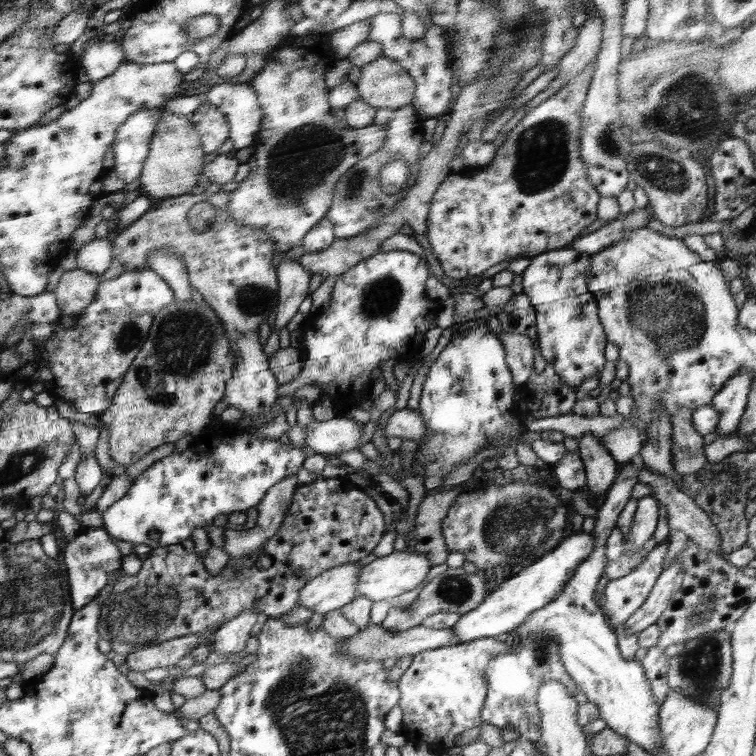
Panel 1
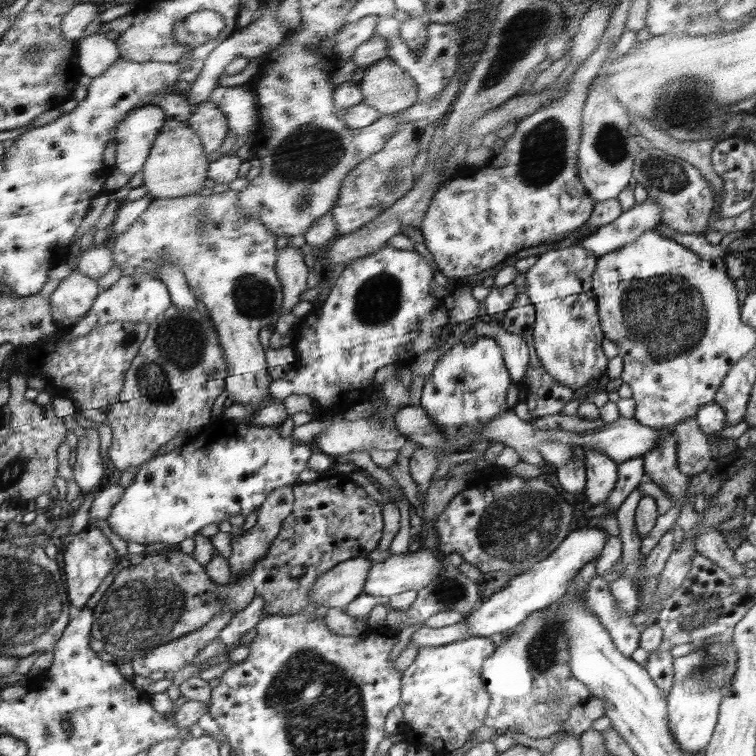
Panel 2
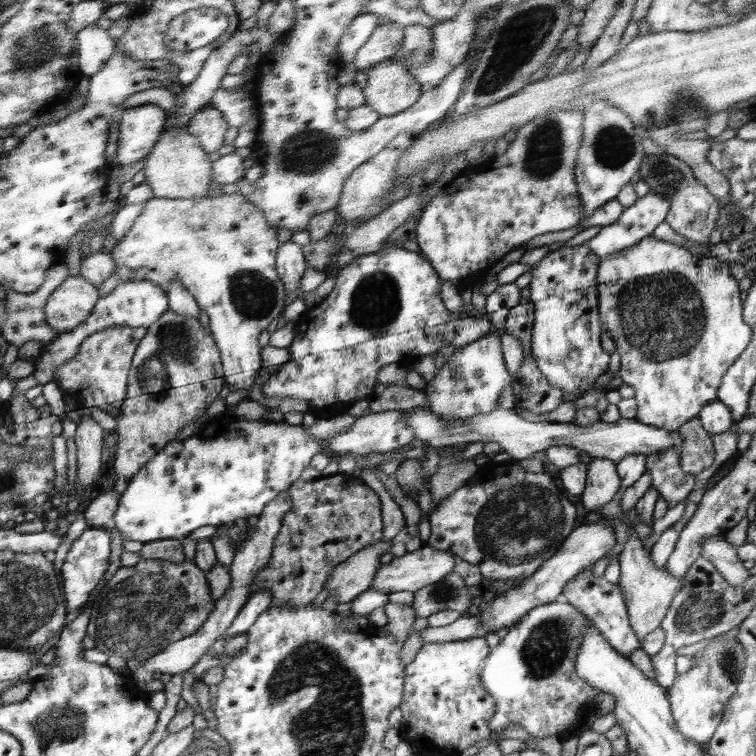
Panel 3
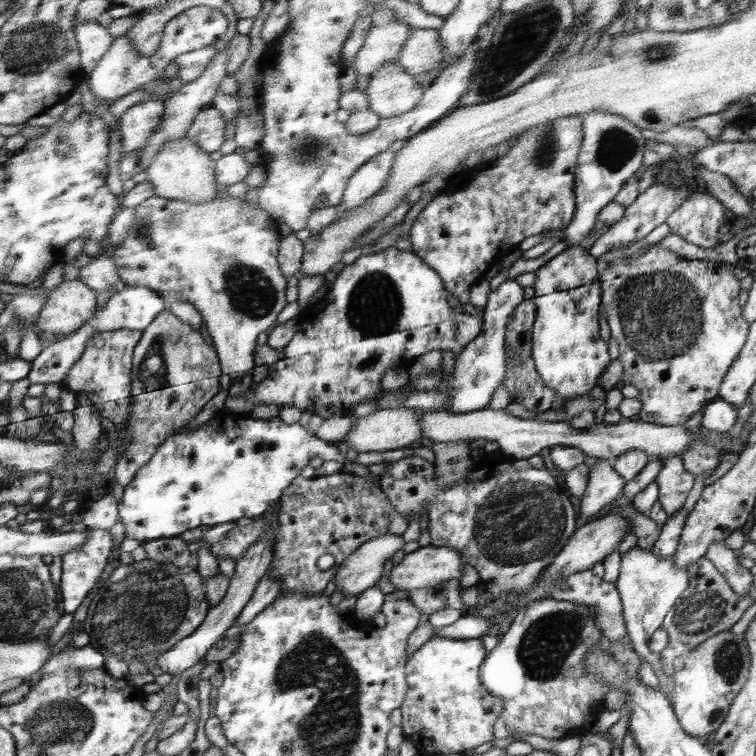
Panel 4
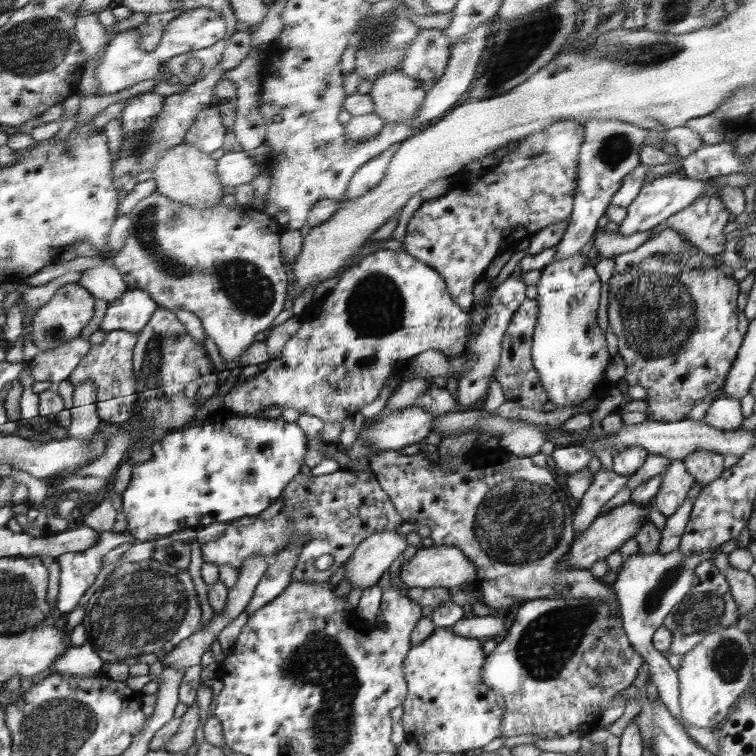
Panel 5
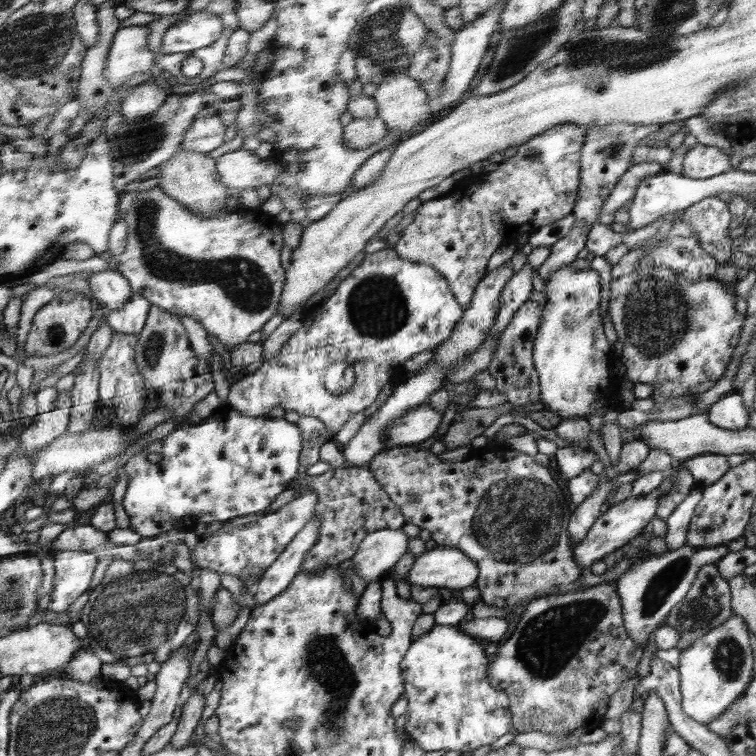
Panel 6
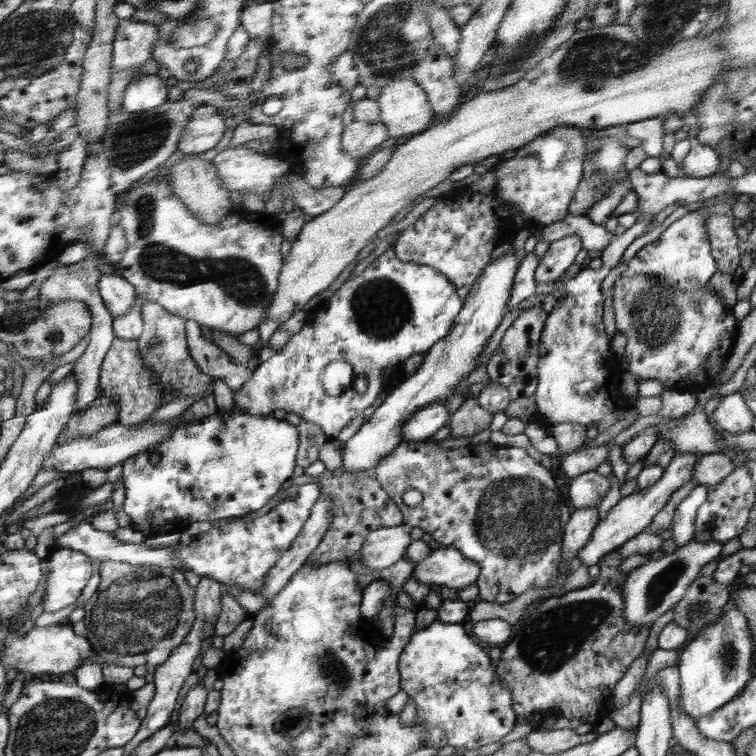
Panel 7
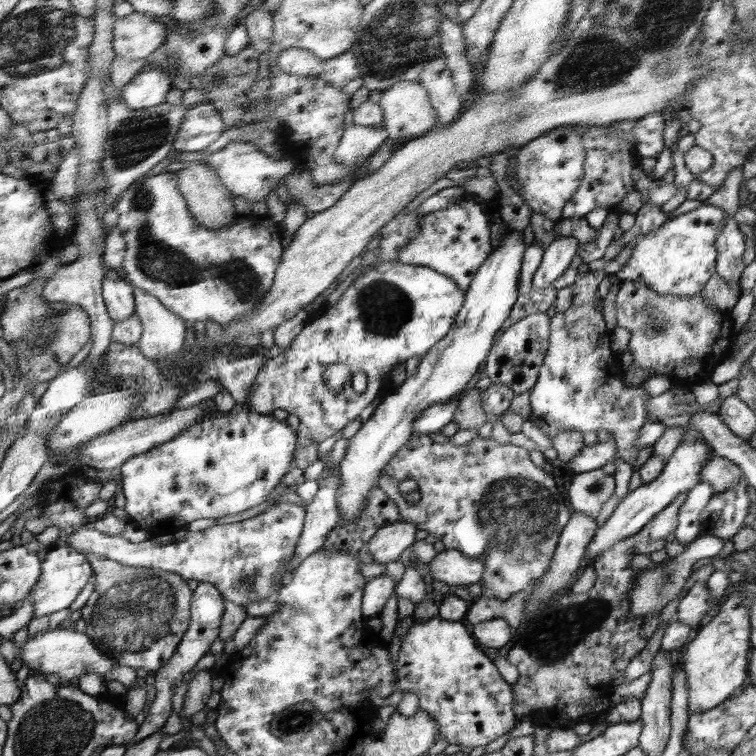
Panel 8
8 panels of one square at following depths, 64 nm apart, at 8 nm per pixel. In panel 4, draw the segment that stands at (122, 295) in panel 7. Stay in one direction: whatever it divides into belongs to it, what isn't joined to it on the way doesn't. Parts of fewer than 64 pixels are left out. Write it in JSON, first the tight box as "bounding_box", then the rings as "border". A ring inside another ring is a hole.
{"bounding_box":[79,255,122,294],"border":[[[101,255],[92,258],[88,266],[80,268],[79,280],[91,286],[97,294],[110,289],[116,291],[122,286],[114,260]]]}

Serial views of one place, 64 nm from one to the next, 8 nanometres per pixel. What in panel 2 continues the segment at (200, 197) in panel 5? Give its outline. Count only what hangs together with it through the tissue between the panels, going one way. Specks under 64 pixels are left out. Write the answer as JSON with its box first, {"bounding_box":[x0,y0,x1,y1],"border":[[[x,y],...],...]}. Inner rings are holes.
{"bounding_box":[143,117,209,198],"border":[[[168,117],[154,146],[143,164],[143,186],[148,189],[151,198],[183,197],[199,194],[204,187],[206,174],[209,174],[208,155],[204,154],[199,133],[187,124],[187,121]]]}

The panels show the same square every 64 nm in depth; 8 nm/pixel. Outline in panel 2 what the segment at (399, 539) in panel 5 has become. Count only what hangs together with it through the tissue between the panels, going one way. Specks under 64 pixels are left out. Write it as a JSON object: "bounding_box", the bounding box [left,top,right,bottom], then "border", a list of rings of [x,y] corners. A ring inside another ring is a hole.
{"bounding_box":[311,556,373,609],"border":[[[361,556],[332,567],[312,585],[311,602],[344,609],[364,593],[373,563],[367,556]]]}

